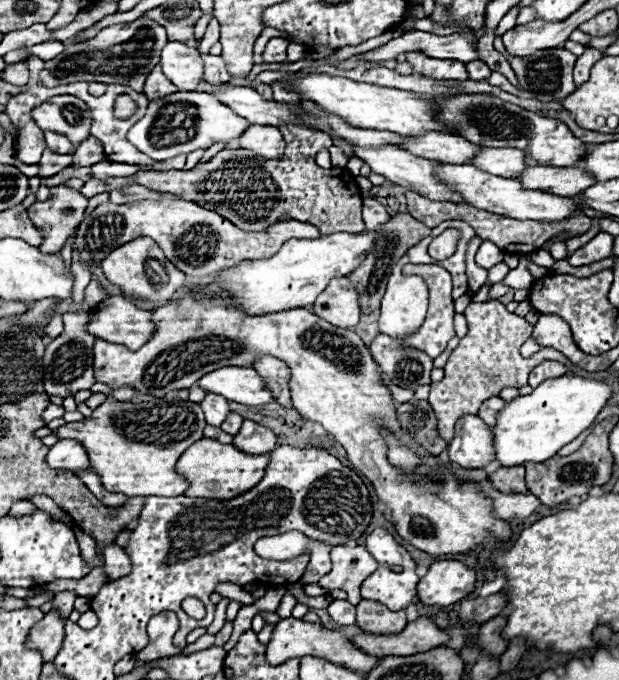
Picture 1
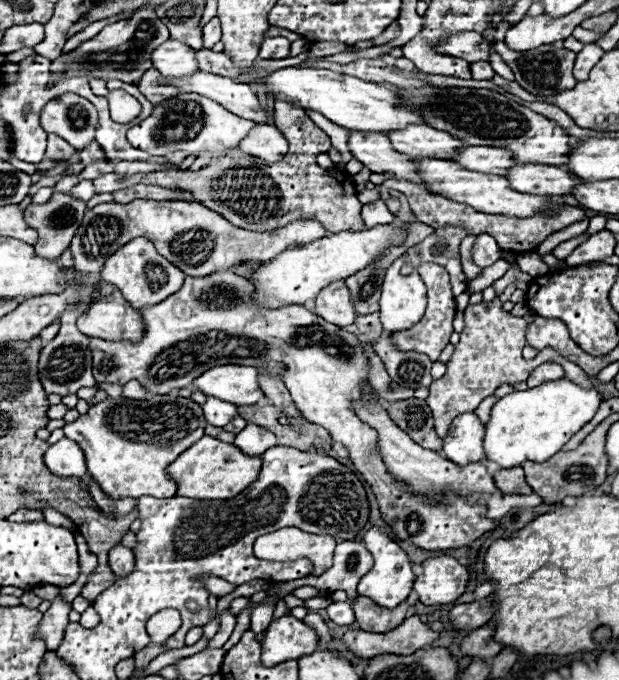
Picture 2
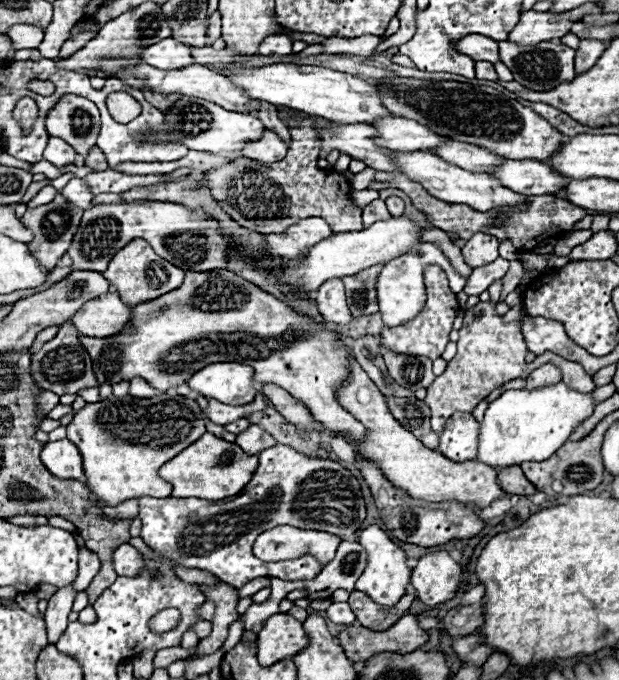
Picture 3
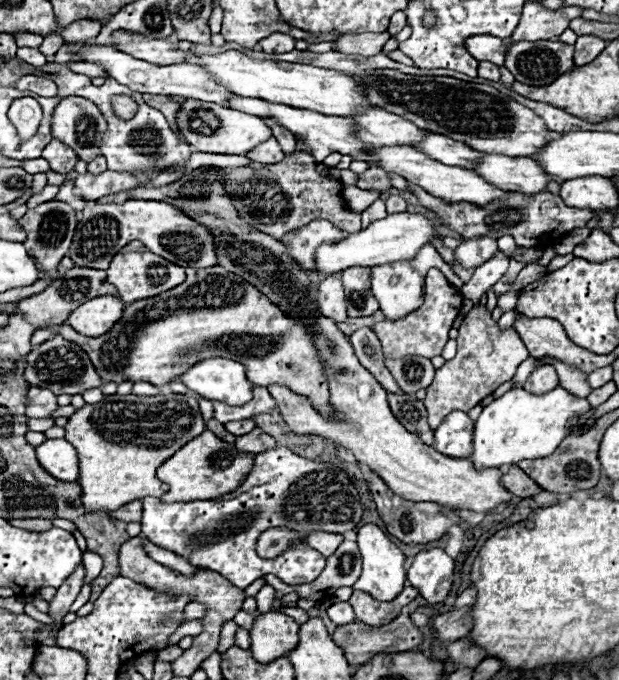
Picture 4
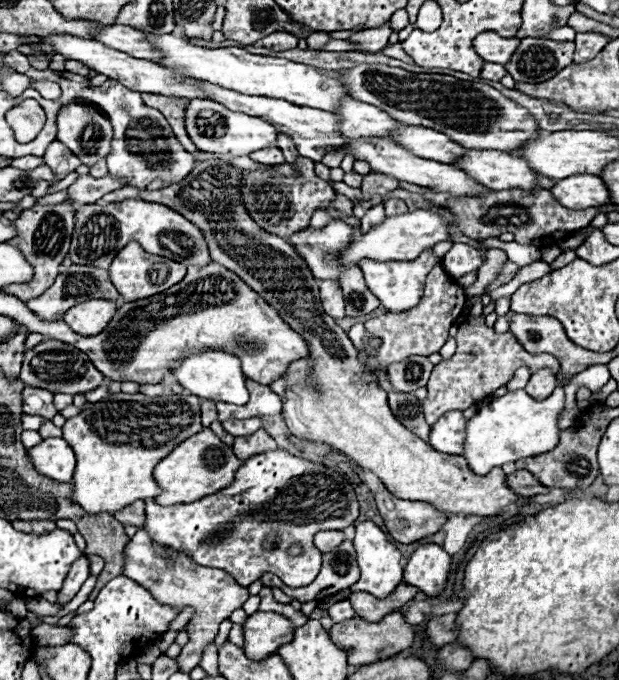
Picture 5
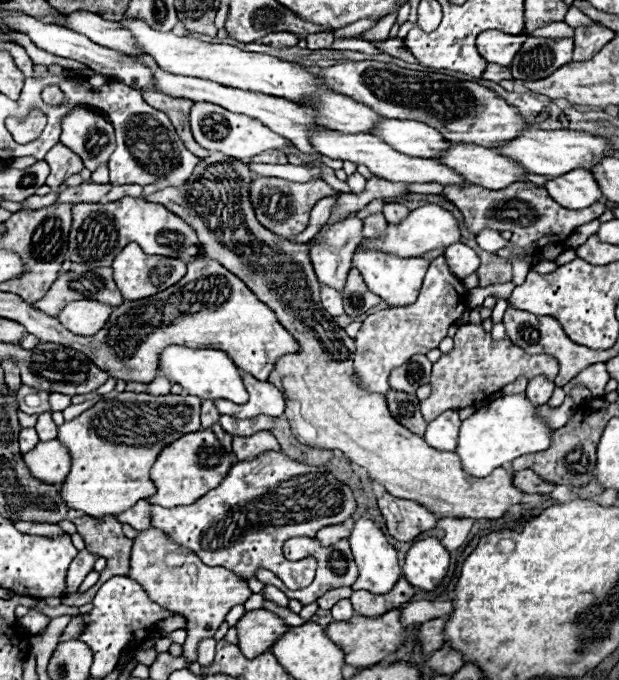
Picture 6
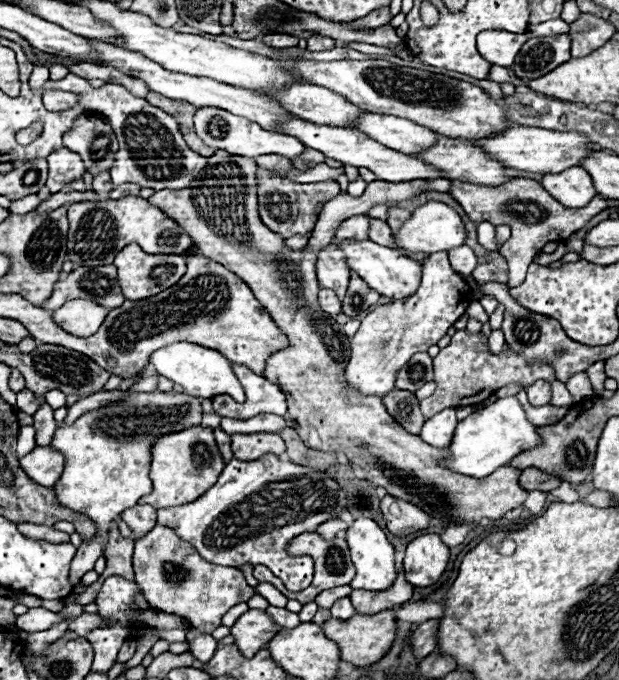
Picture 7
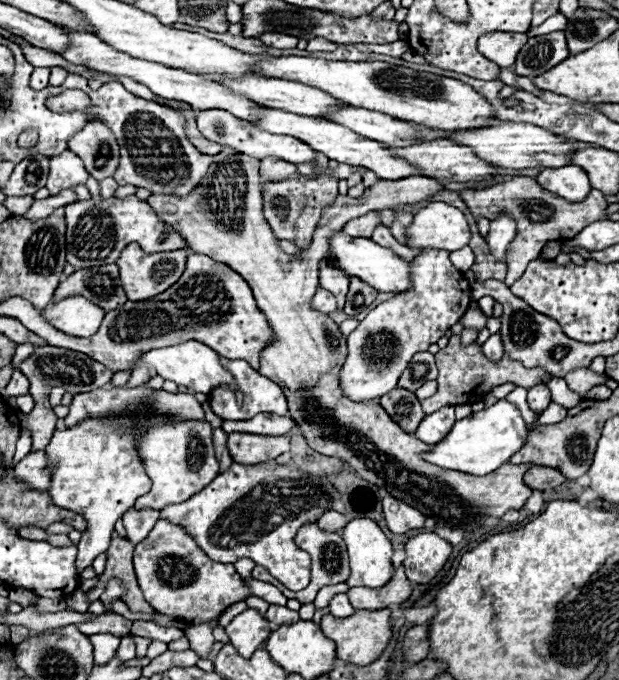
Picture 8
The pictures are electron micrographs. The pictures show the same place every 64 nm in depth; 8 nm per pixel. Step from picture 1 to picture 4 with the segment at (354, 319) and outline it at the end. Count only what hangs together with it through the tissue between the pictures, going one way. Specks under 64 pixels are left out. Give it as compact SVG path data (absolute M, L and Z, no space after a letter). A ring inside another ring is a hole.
M328 276L318 286L318 304L324 316L332 318L334 322L344 322L346 314L346 298L342 292L342 282L336 276Z

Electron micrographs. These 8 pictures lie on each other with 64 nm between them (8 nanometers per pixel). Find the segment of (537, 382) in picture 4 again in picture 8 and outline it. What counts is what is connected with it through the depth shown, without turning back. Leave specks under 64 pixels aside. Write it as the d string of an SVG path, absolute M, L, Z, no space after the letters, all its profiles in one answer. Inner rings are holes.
M536 384L532 388L528 388L528 404L534 412L544 412L550 404L550 390L546 384Z

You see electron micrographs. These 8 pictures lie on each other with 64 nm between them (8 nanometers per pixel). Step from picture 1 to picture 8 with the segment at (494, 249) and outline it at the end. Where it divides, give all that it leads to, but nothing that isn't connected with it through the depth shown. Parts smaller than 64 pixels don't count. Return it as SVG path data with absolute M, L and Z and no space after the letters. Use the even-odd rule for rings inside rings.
M464 246L462 250L454 250L454 252L450 254L450 260L452 260L452 264L454 264L460 272L466 272L466 270L470 270L472 264L474 264L474 252L472 252L470 246Z

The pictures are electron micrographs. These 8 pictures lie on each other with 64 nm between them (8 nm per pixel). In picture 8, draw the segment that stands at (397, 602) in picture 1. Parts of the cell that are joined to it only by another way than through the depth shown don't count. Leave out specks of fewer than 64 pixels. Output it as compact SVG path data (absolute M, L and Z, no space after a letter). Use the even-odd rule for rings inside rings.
M354 518L350 520L344 530L342 538L348 546L350 556L350 576L346 580L348 586L368 586L368 588L380 588L392 578L392 544L386 538L386 534L380 530L380 526L370 518Z

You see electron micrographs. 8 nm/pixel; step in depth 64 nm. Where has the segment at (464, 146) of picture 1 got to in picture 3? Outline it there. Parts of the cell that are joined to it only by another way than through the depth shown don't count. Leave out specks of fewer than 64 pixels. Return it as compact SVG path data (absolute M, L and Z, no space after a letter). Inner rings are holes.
M386 116L386 118L376 120L372 126L378 132L374 142L388 150L404 150L404 152L406 150L408 152L432 150L444 138L444 136L428 130L426 126L422 126L414 120L402 118L402 116Z

